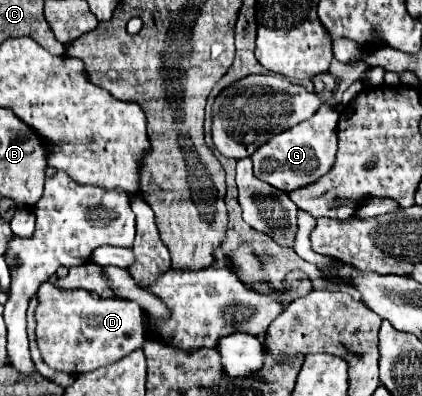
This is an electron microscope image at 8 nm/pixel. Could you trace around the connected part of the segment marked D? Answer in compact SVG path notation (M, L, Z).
M43 283L37 291L37 309L35 309L35 343L37 349L41 351L43 361L65 373L85 373L85 371L95 371L99 367L111 365L131 351L139 349L145 341L145 323L143 323L143 311L137 303L125 301L125 299L97 299L97 295L89 295L89 291L61 291L59 287L53 287L51 283Z

